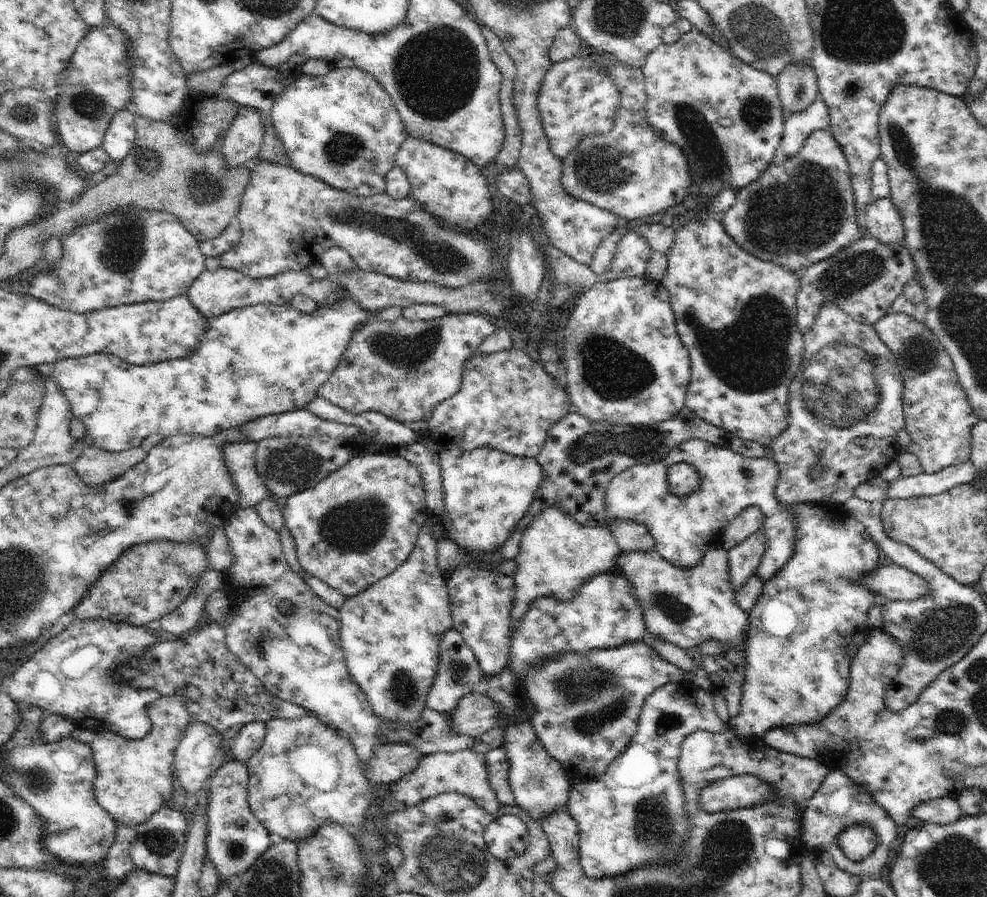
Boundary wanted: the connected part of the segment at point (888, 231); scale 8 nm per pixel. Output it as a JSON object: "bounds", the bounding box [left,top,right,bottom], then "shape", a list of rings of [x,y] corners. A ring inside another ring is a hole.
{"bounds":[861,197,905,243],"shape":[[[890,197],[869,202],[861,223],[869,238],[883,243],[902,243],[905,233],[903,220]]]}

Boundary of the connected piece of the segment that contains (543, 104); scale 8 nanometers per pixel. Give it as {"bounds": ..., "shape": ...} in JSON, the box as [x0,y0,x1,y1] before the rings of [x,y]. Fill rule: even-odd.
{"bounds":[537,48,621,159],"shape":[[[586,48],[572,58],[554,63],[541,84],[541,89],[537,96],[537,107],[541,114],[544,132],[550,141],[552,154],[559,159],[563,159],[574,147],[577,147],[577,144],[581,143],[584,137],[610,131],[613,127],[617,110],[621,109],[617,87],[614,86],[611,78],[606,77],[601,70],[604,65],[612,63],[612,59],[605,55],[602,56],[596,55],[592,59]]]}

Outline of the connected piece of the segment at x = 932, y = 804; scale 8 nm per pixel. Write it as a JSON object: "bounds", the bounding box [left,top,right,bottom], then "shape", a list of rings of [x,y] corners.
{"bounds":[910,797,963,825],"shape":[[[954,797],[937,798],[934,801],[921,802],[910,810],[911,816],[924,822],[947,825],[963,815],[958,801]]]}

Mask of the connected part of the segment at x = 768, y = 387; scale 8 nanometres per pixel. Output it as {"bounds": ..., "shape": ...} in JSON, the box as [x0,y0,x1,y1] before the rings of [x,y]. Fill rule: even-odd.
{"bounds":[660,216,805,447],"shape":[[[701,216],[691,220],[680,230],[675,232],[675,241],[668,253],[666,274],[660,281],[669,292],[670,306],[675,314],[676,330],[682,344],[689,352],[691,362],[691,377],[686,393],[685,405],[693,410],[702,420],[715,427],[723,428],[728,433],[745,441],[758,441],[765,447],[770,447],[789,425],[789,386],[796,373],[801,369],[805,344],[803,334],[796,324],[796,293],[799,289],[799,274],[787,271],[774,263],[757,259],[742,250],[722,228],[717,217]]]}

